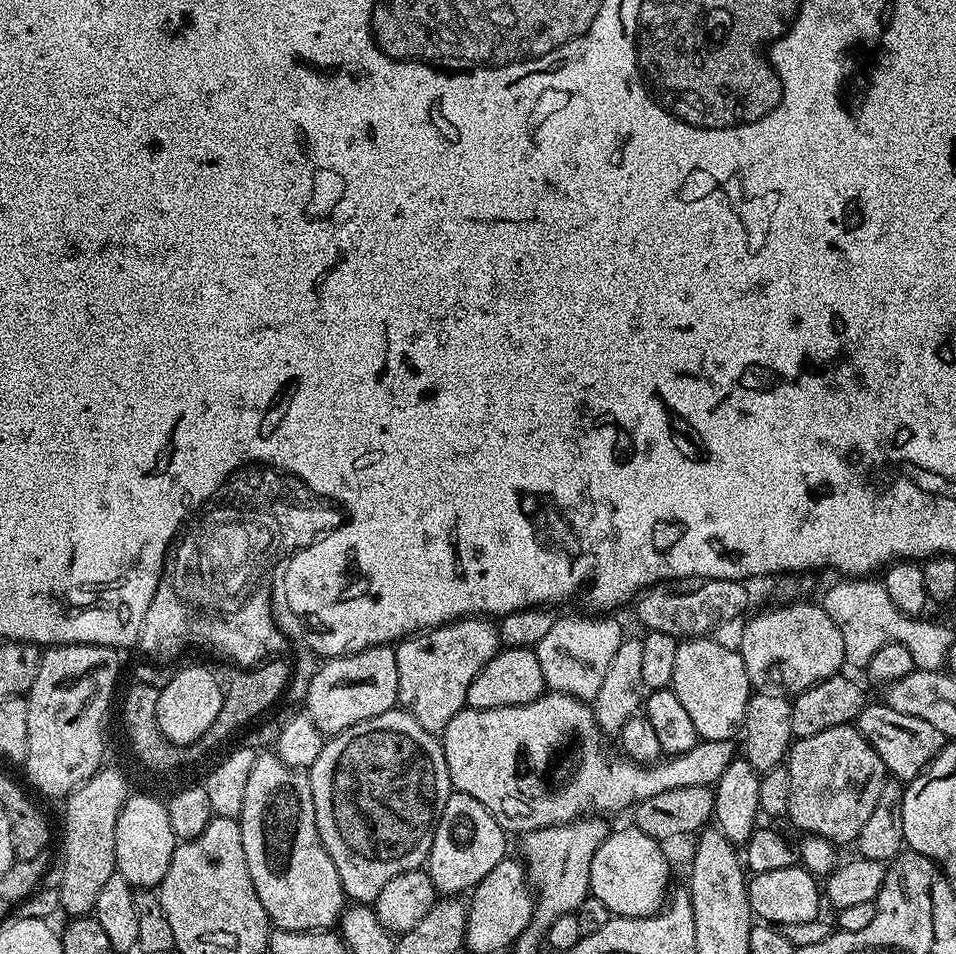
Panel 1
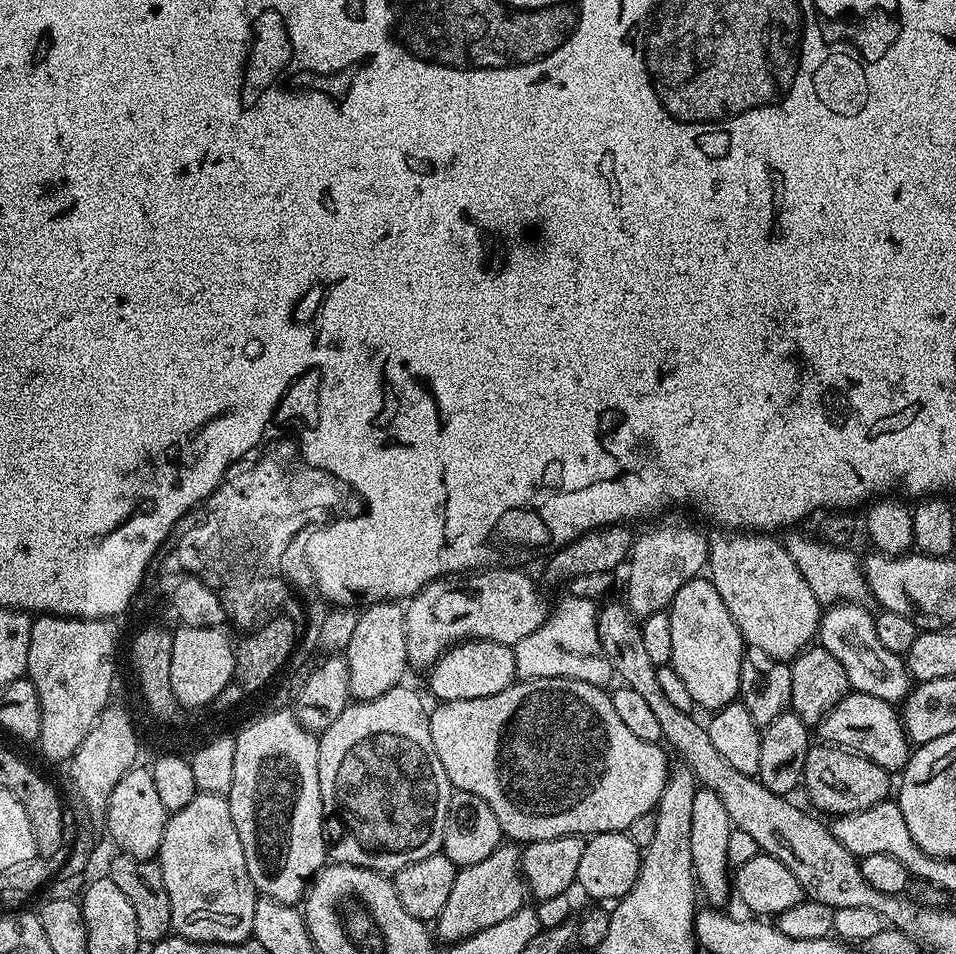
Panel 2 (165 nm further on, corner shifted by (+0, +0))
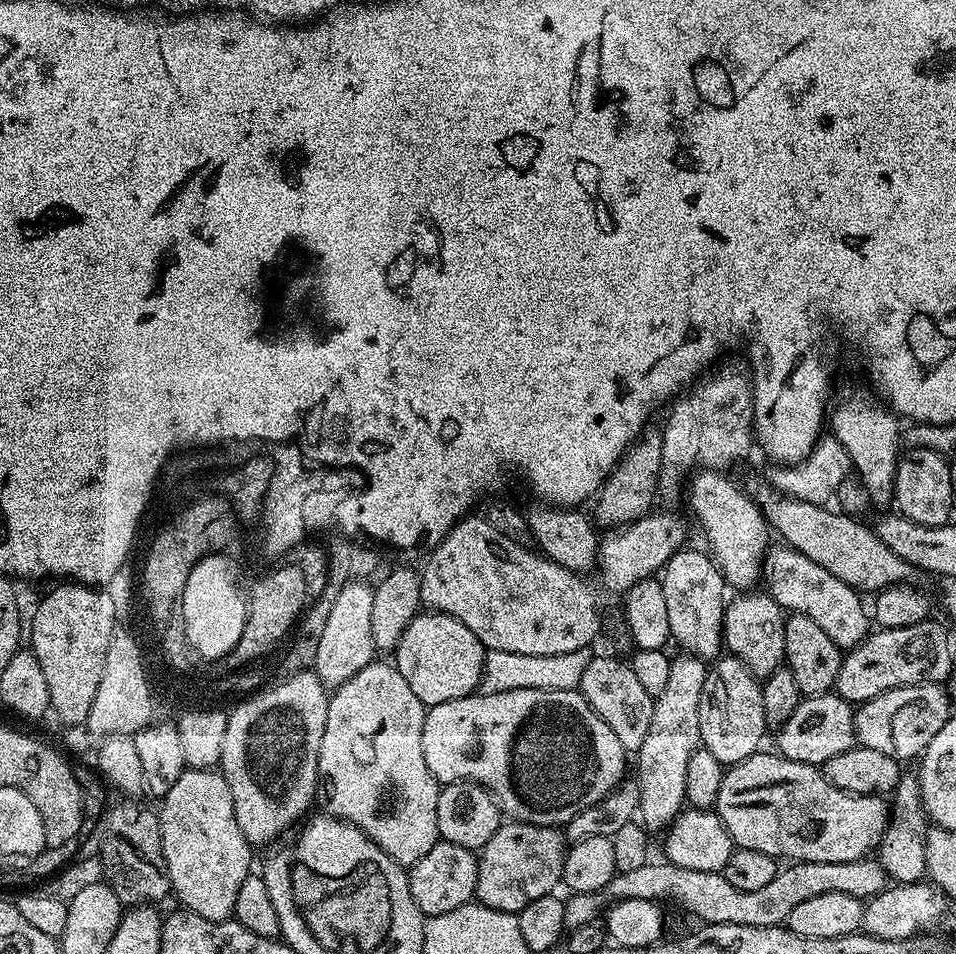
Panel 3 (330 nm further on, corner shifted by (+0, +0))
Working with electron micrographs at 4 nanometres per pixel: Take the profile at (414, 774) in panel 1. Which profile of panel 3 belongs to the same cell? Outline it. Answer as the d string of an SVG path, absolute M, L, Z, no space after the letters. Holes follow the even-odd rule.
M373 662L362 670L358 670L358 674L354 674L354 678L350 678L331 693L328 713L326 714L326 730L322 734L322 746L318 750L316 800L319 803L328 804L327 815L340 821L347 821L355 828L361 828L384 853L405 866L416 864L418 858L422 858L422 854L426 854L436 845L440 835L438 830L438 798L440 797L441 785L430 774L430 770L426 766L426 757L422 754L422 726L424 725L425 711L426 705L416 697L414 690L410 690L410 686L406 686L406 678L402 678L402 674L395 666L391 663Z

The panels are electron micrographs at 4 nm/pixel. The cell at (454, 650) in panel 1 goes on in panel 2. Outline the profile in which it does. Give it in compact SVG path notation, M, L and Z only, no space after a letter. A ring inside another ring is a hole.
M497 566L471 574L431 580L407 601L406 654L413 669L431 669L440 655L464 640L516 645L546 621L544 600L530 577L516 566Z

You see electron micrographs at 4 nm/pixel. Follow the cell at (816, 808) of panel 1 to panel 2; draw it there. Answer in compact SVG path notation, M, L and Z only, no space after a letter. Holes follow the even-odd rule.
M831 746L819 747L809 747L802 781L803 791L808 791L813 809L821 808L821 810L816 809L821 813L832 812L833 817L849 816L851 812L861 812L879 804L881 800L889 799L889 769L870 762L866 757L859 756L857 752L848 752L844 748Z

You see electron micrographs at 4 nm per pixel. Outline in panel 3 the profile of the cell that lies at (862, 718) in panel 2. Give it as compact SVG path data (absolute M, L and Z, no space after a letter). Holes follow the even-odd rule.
M835 691L821 696L805 696L775 736L779 755L794 762L822 766L834 758L834 754L857 747L856 714L853 705L836 695Z

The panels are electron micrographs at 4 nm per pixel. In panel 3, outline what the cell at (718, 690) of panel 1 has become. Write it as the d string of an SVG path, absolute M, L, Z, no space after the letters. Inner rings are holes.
M677 550L662 569L672 640L680 643L687 655L699 656L701 660L711 662L721 655L724 648L724 576L707 551L684 551Z

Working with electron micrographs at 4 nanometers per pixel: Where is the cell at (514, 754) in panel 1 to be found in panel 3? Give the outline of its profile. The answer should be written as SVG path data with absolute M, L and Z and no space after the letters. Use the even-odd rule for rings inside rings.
M510 689L502 693L486 694L485 696L473 694L450 702L433 704L424 714L422 754L426 757L426 766L430 770L430 774L441 785L457 782L483 784L495 796L501 809L507 815L508 812L512 815L509 817L513 821L521 824L541 824L543 828L569 824L575 816L582 814L582 810L602 802L602 798L610 795L625 779L624 771L627 770L628 760L630 760L630 753L622 746L622 742L618 742L614 730L610 730L610 726L606 726L606 722L602 722L602 718L598 718L598 714L590 706L590 702L586 702L586 698L577 689Z

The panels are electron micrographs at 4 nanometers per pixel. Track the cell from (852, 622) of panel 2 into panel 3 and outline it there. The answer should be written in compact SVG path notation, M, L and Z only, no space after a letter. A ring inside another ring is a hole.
M787 546L769 547L764 553L762 580L768 595L773 596L785 613L810 618L820 629L826 630L830 638L842 650L851 650L869 635L870 612L860 599L861 593L842 578L834 578L830 570L822 570L818 562L810 562L806 554L796 552Z

